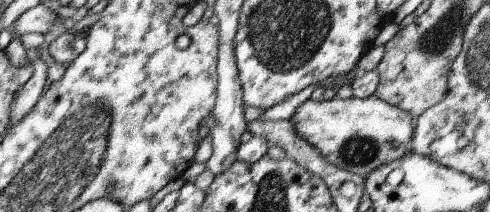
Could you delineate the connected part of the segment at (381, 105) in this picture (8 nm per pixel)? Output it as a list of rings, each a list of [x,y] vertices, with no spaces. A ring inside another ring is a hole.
[[[372,94],[368,98],[348,100],[334,96],[328,102],[314,102],[308,98],[296,108],[290,122],[294,132],[306,140],[306,144],[316,148],[326,164],[366,180],[366,174],[374,168],[394,162],[406,154],[406,142],[410,142],[414,132],[414,116],[416,114],[408,114]]]

